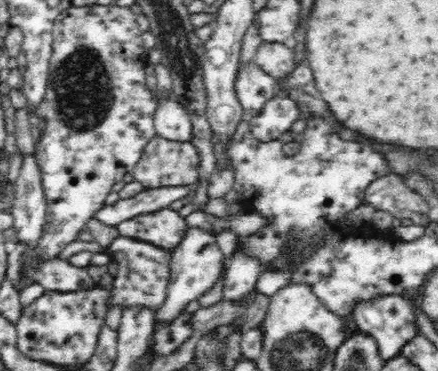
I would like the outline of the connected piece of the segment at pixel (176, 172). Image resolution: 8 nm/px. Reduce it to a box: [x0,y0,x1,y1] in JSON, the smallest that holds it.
[129,134,198,189]

